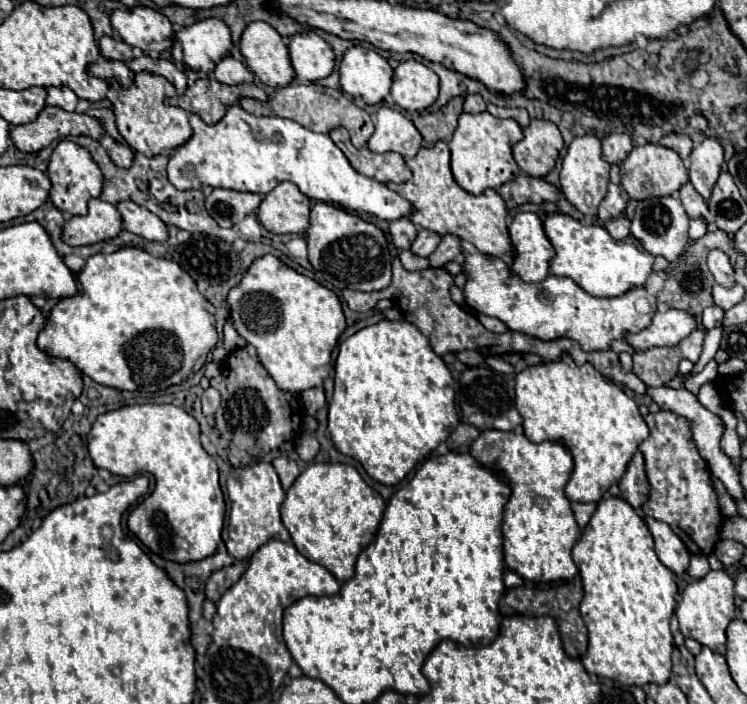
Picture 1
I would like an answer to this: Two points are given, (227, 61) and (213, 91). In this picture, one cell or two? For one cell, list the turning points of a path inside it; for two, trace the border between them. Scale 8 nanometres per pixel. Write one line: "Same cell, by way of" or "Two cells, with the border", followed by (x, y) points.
Two cells, with the border (209, 76), (212, 79), (216, 78), (216, 81), (219, 81), (224, 85), (231, 86), (253, 82)

